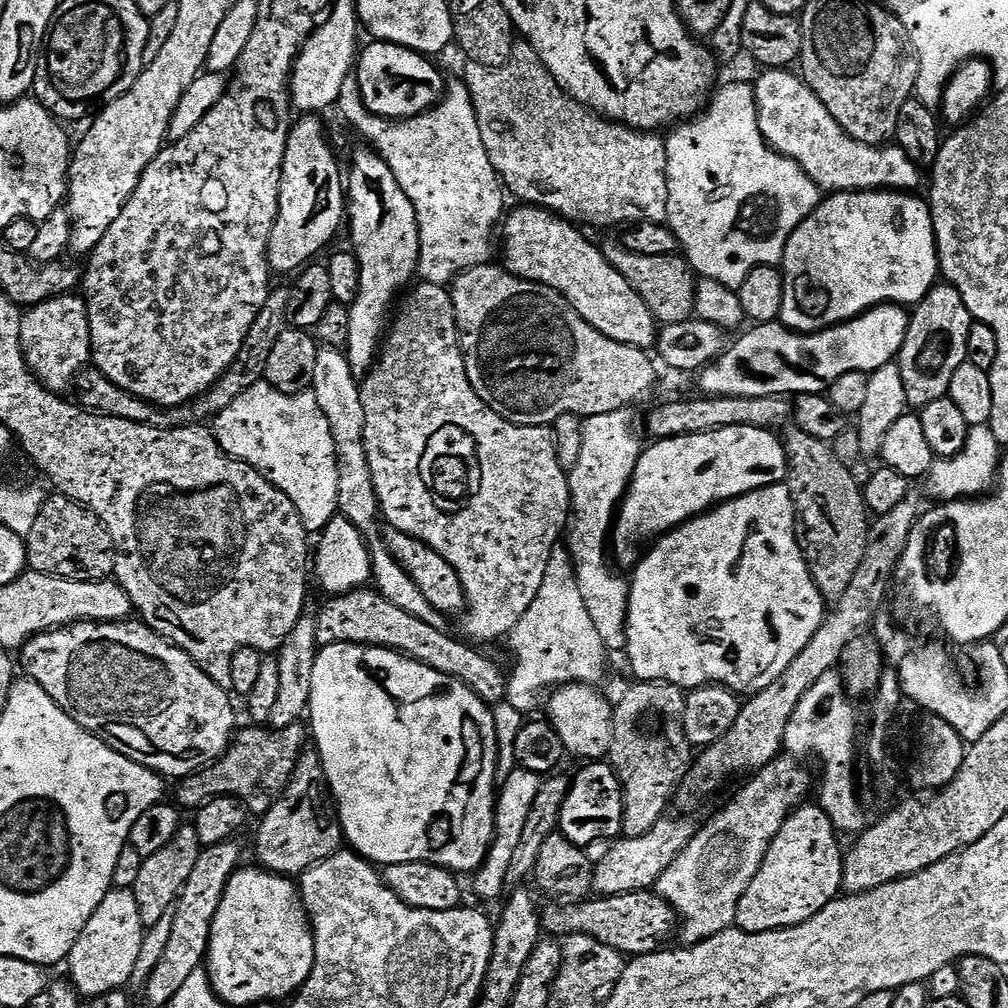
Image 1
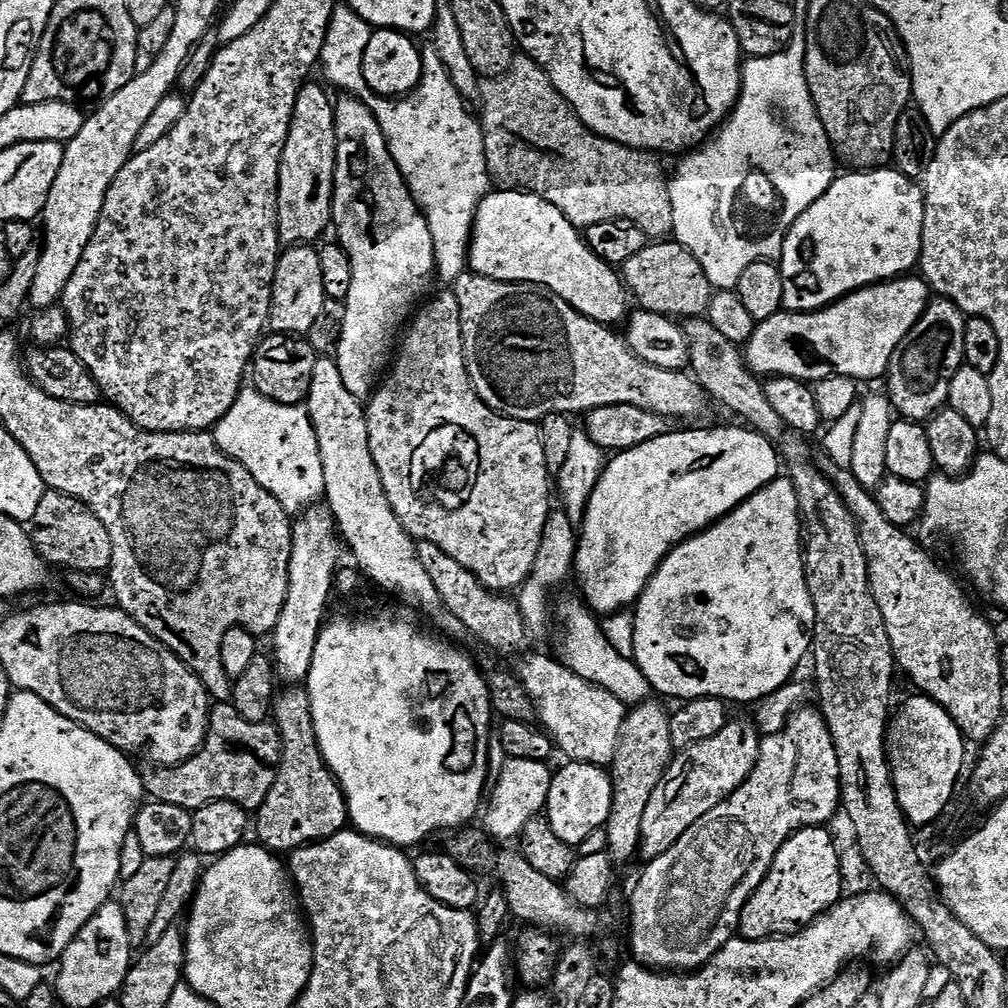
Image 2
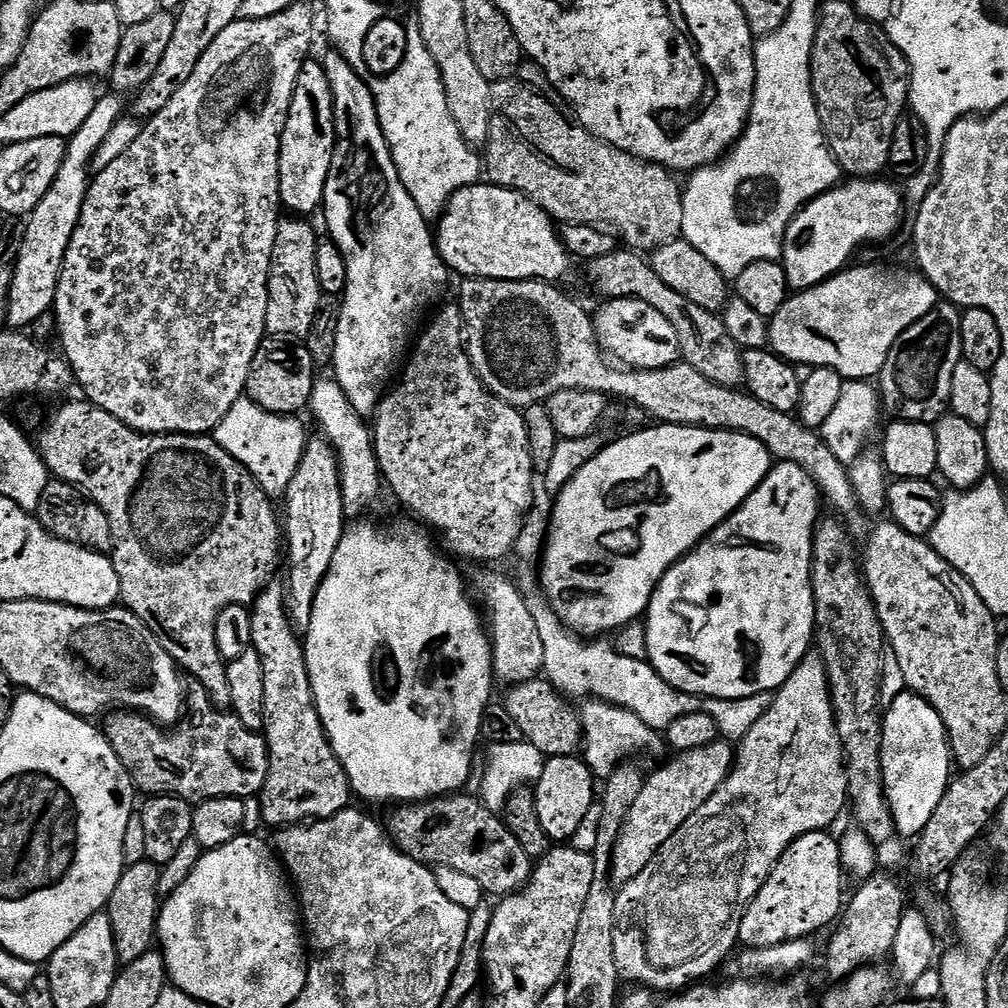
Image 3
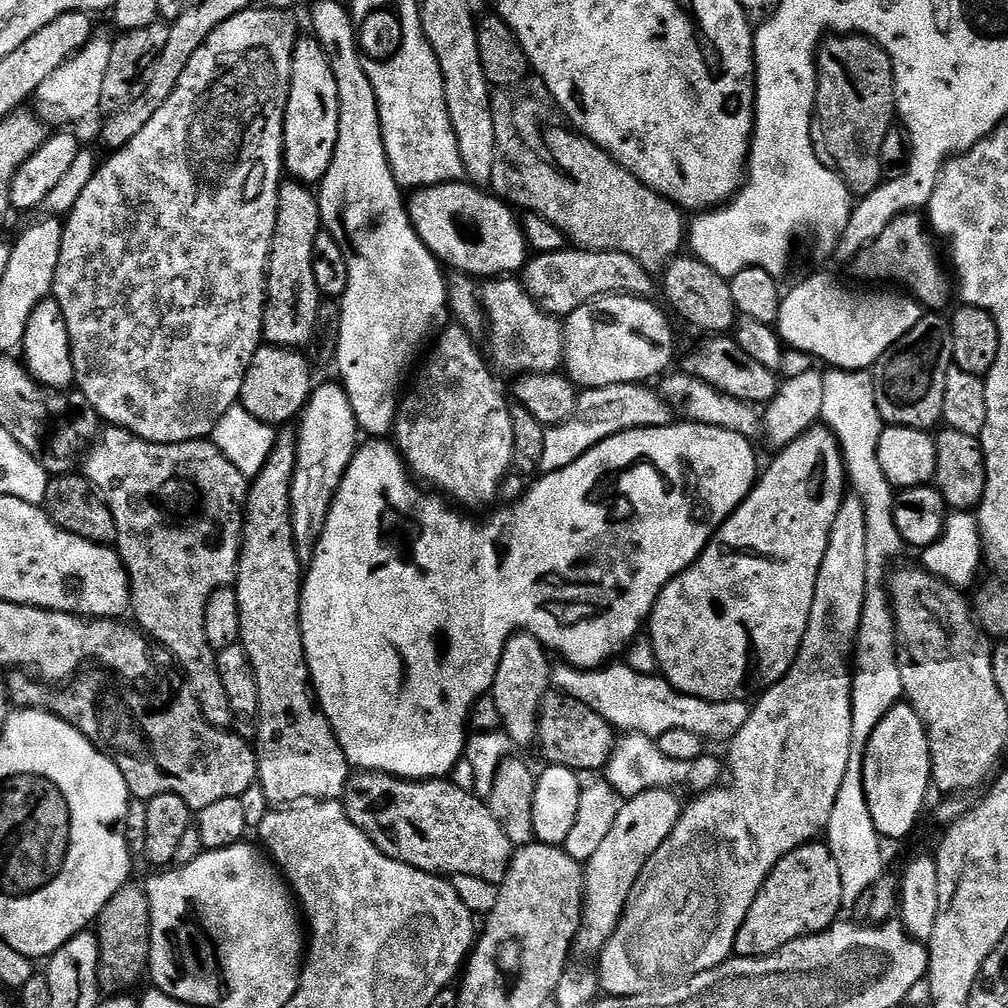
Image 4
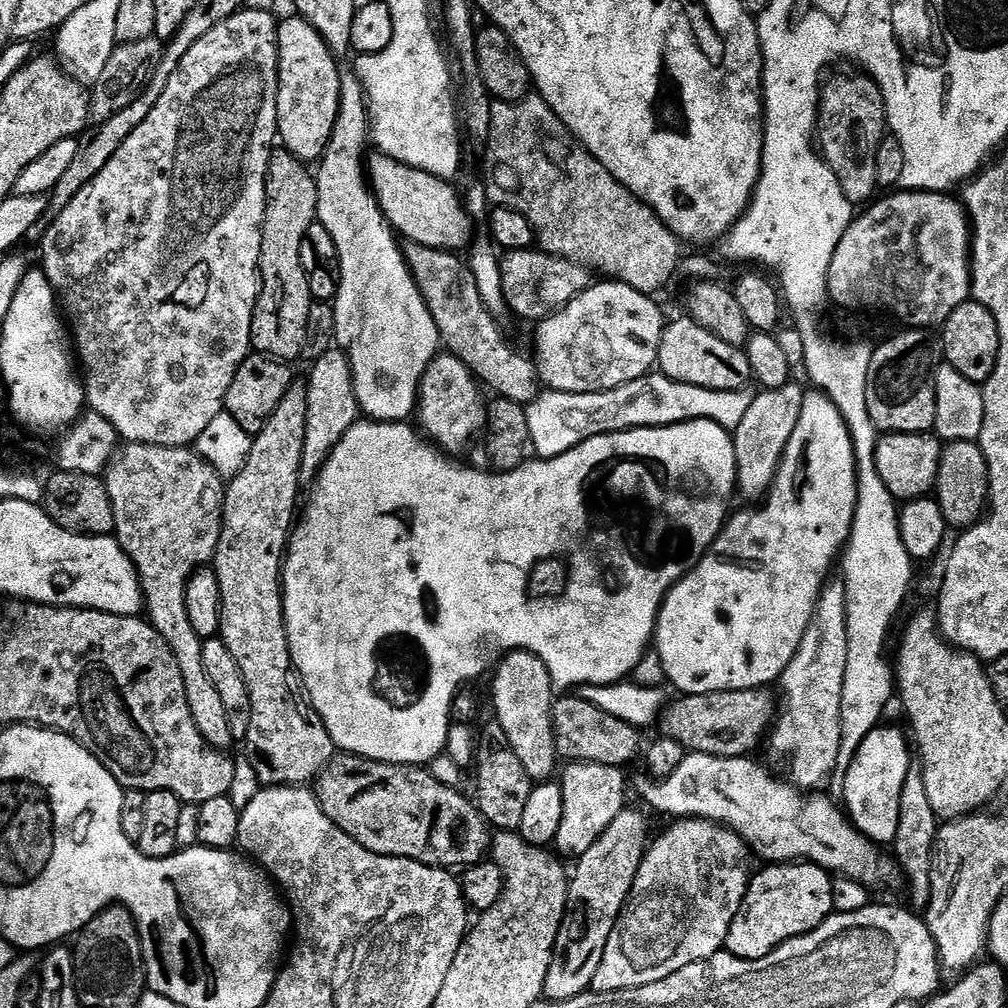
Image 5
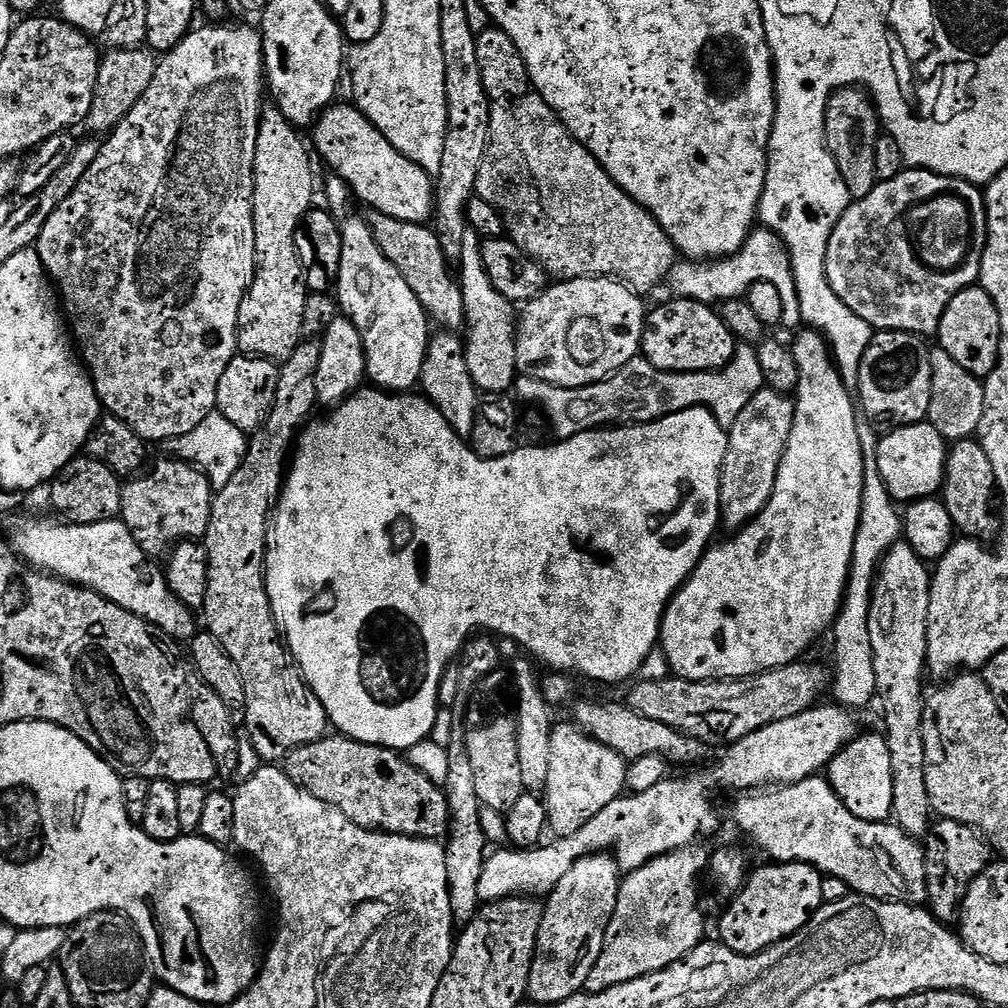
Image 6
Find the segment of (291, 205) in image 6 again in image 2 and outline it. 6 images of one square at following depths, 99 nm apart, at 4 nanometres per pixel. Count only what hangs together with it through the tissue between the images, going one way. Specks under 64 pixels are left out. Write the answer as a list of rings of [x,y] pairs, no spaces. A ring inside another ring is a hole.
[[[307,244],[285,247],[272,274],[272,305],[268,311],[271,331],[276,334],[307,334],[317,321],[325,299],[319,251]]]

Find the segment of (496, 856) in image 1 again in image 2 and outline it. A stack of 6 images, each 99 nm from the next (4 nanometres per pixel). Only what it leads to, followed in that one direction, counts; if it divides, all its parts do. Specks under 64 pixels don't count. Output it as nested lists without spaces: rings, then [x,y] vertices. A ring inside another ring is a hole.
[[[527,758],[506,760],[502,767],[502,774],[499,775],[498,784],[490,791],[486,807],[482,812],[483,831],[487,832],[493,841],[515,841],[522,834],[526,822],[530,818],[541,815],[547,809],[553,774],[553,769],[548,767],[549,765],[545,762],[531,761]]]

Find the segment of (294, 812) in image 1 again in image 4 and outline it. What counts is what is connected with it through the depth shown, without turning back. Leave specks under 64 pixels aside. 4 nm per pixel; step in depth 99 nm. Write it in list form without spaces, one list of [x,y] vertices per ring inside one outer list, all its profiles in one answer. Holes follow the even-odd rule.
[[[281,431],[277,435],[274,446],[262,466],[262,470],[257,476],[251,477],[248,486],[248,502],[244,506],[244,534],[240,546],[240,561],[236,567],[235,590],[238,598],[238,614],[240,615],[240,638],[239,643],[243,644],[250,666],[254,670],[254,678],[258,686],[258,702],[260,711],[256,724],[256,741],[254,747],[256,750],[256,771],[258,773],[258,788],[264,791],[264,796],[269,800],[272,806],[287,806],[297,802],[307,802],[309,800],[340,800],[343,797],[344,789],[348,786],[348,777],[350,775],[350,765],[338,738],[333,734],[330,722],[314,703],[314,689],[310,683],[308,675],[308,659],[304,653],[304,639],[300,629],[300,589],[302,587],[302,557],[296,551],[296,546],[292,542],[292,479],[296,469],[296,433]]]

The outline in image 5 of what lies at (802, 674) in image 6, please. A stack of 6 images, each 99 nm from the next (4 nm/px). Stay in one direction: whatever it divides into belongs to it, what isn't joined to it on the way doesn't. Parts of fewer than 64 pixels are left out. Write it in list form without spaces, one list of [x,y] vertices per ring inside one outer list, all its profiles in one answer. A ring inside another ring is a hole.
[[[767,687],[730,690],[729,692],[707,692],[706,694],[684,694],[667,705],[659,717],[658,724],[664,727],[663,735],[682,742],[688,752],[705,752],[715,756],[742,756],[751,753],[760,735],[769,731],[778,712],[778,700],[771,696]]]

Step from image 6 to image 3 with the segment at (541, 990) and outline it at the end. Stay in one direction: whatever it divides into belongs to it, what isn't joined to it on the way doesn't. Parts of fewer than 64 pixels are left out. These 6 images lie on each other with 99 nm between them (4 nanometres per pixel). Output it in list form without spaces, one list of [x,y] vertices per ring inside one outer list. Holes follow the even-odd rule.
[[[723,738],[716,739],[710,746],[702,746],[702,750],[690,750],[679,753],[665,768],[649,775],[642,786],[642,794],[630,806],[630,814],[626,814],[626,822],[620,831],[618,842],[612,855],[610,879],[613,885],[629,884],[650,861],[660,853],[660,848],[675,832],[711,798],[718,790],[720,783],[728,777],[734,763],[734,748]]]

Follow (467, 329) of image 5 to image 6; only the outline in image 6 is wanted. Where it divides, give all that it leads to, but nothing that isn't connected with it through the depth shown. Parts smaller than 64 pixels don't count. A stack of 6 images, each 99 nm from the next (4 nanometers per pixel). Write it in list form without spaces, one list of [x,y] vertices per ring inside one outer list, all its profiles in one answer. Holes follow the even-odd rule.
[[[372,212],[367,217],[372,227],[374,238],[386,258],[394,262],[398,274],[406,278],[406,286],[414,290],[418,302],[433,321],[441,324],[444,330],[458,330],[465,327],[466,315],[463,302],[463,290],[453,265],[443,253],[442,245],[435,231],[428,224],[402,222],[398,218],[390,218],[381,212]]]

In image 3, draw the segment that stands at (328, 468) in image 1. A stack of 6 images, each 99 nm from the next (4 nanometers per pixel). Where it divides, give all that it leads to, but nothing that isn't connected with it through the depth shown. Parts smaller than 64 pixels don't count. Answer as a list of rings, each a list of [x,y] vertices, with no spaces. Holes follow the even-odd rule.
[[[241,398],[230,406],[230,414],[226,414],[216,427],[214,439],[226,454],[233,456],[251,474],[269,498],[283,497],[302,462],[306,447],[304,428],[298,421],[296,416],[279,416],[262,410],[253,400]]]

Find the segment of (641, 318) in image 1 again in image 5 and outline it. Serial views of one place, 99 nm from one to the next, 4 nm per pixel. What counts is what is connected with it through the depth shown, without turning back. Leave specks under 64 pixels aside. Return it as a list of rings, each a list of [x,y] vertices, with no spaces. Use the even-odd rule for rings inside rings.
[[[379,150],[373,153],[366,160],[369,185],[388,223],[405,241],[431,248],[445,248],[454,253],[459,253],[460,248],[467,249],[473,243],[474,223],[462,203],[461,193],[456,193],[457,185],[453,181],[443,180],[414,166],[406,166]]]

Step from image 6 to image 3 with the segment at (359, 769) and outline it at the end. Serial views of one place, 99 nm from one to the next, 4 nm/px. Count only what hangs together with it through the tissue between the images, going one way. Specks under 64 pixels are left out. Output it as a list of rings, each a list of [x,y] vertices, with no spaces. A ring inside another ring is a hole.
[[[453,794],[427,802],[413,802],[407,806],[397,807],[397,809],[397,812],[389,818],[388,824],[386,820],[390,839],[401,852],[405,852],[418,863],[436,868],[462,870],[462,874],[474,878],[474,882],[482,886],[485,894],[489,897],[496,896],[495,898],[503,898],[519,892],[531,878],[534,864],[526,854],[526,850],[518,846],[518,838],[510,834],[510,830],[497,813],[486,810],[486,806],[480,803],[475,795]]]

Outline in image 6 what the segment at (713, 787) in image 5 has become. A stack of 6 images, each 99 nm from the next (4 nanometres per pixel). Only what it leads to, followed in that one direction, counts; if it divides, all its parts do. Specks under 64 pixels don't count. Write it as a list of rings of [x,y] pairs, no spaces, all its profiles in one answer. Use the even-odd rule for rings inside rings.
[[[817,774],[797,784],[787,784],[759,794],[744,794],[736,804],[736,824],[754,840],[773,861],[782,864],[811,864],[825,877],[833,876],[849,884],[859,895],[873,900],[887,900],[917,906],[928,896],[928,860],[920,849],[921,841],[905,834],[892,822],[863,821],[847,809],[832,791],[823,775]]]

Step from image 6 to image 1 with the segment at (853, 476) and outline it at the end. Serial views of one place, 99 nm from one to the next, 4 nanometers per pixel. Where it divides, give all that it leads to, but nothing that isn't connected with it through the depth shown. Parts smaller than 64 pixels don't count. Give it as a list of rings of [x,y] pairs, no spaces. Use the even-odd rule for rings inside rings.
[[[787,483],[771,484],[745,496],[735,496],[733,500],[726,500],[717,504],[715,508],[687,520],[679,528],[665,532],[643,553],[630,576],[630,598],[628,599],[628,647],[626,656],[632,663],[632,672],[637,681],[662,680],[666,684],[673,684],[685,690],[705,688],[707,684],[722,684],[737,694],[755,694],[766,690],[785,670],[802,654],[804,647],[814,638],[826,617],[826,601],[818,590],[814,578],[808,569],[804,557],[801,537],[798,535],[798,517],[796,507]]]

